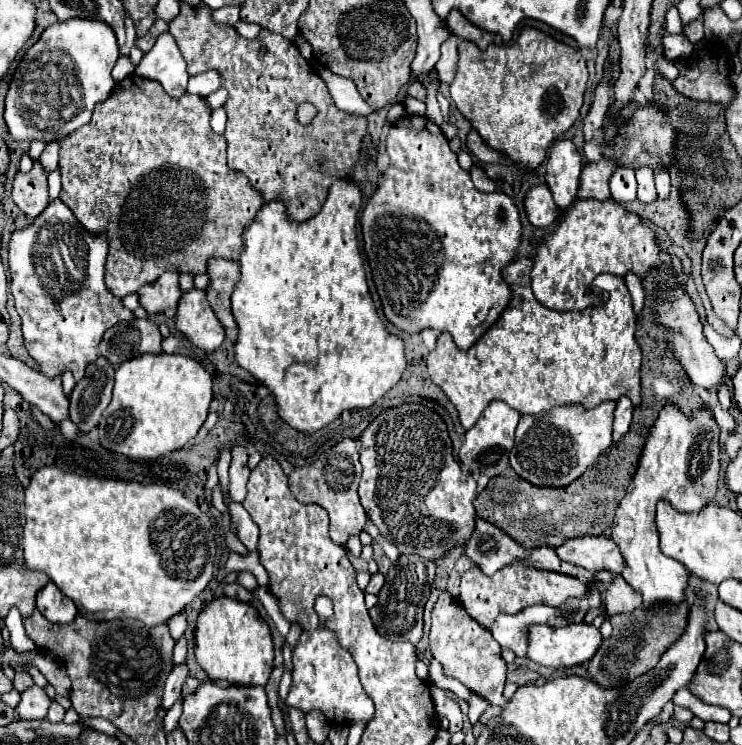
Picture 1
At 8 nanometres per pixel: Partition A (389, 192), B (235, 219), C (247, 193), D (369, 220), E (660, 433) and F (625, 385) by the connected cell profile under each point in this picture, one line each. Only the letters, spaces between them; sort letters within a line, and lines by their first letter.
A D
B C
E
F

